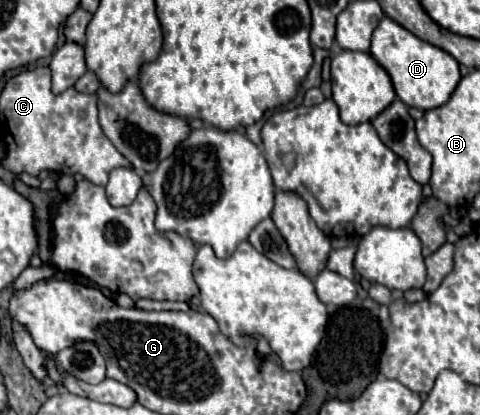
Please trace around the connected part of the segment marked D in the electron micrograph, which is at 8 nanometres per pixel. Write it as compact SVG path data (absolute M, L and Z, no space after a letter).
M384 18L374 30L370 54L378 60L380 66L388 70L394 82L396 96L406 106L414 106L418 110L432 110L432 108L446 104L446 100L450 100L454 88L458 86L462 78L460 66L454 60L454 56L450 56L438 46L432 46L420 40L418 36L414 36L412 32L408 32L406 28L402 28L398 22L390 18Z

